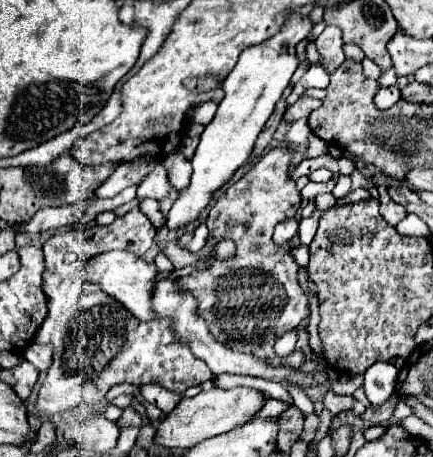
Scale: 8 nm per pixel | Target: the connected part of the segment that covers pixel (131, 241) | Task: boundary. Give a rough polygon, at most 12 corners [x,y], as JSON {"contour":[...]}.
{"contour":[[139,207],[111,225],[71,229],[45,245],[47,307],[57,285],[85,275],[87,261],[111,249],[141,257],[155,229]]}

